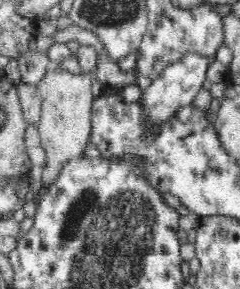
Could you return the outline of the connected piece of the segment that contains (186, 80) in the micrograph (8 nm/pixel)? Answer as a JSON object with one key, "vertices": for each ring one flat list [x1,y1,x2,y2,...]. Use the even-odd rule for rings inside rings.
{"vertices":[[192,52,182,55,178,61,163,67,158,78,146,87,145,102,148,103,149,114,152,114,153,118,166,118,171,111,192,103,206,80,205,76,210,63,208,55]]}

